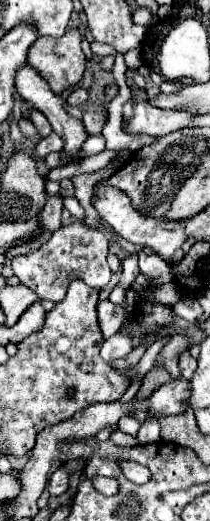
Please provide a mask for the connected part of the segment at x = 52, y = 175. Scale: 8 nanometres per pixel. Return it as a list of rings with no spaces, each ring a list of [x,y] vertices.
[[[105,149],[99,154],[80,159],[76,162],[69,162],[64,167],[52,169],[46,178],[49,181],[60,182],[63,179],[71,179],[79,174],[96,172],[108,165],[120,152]]]

